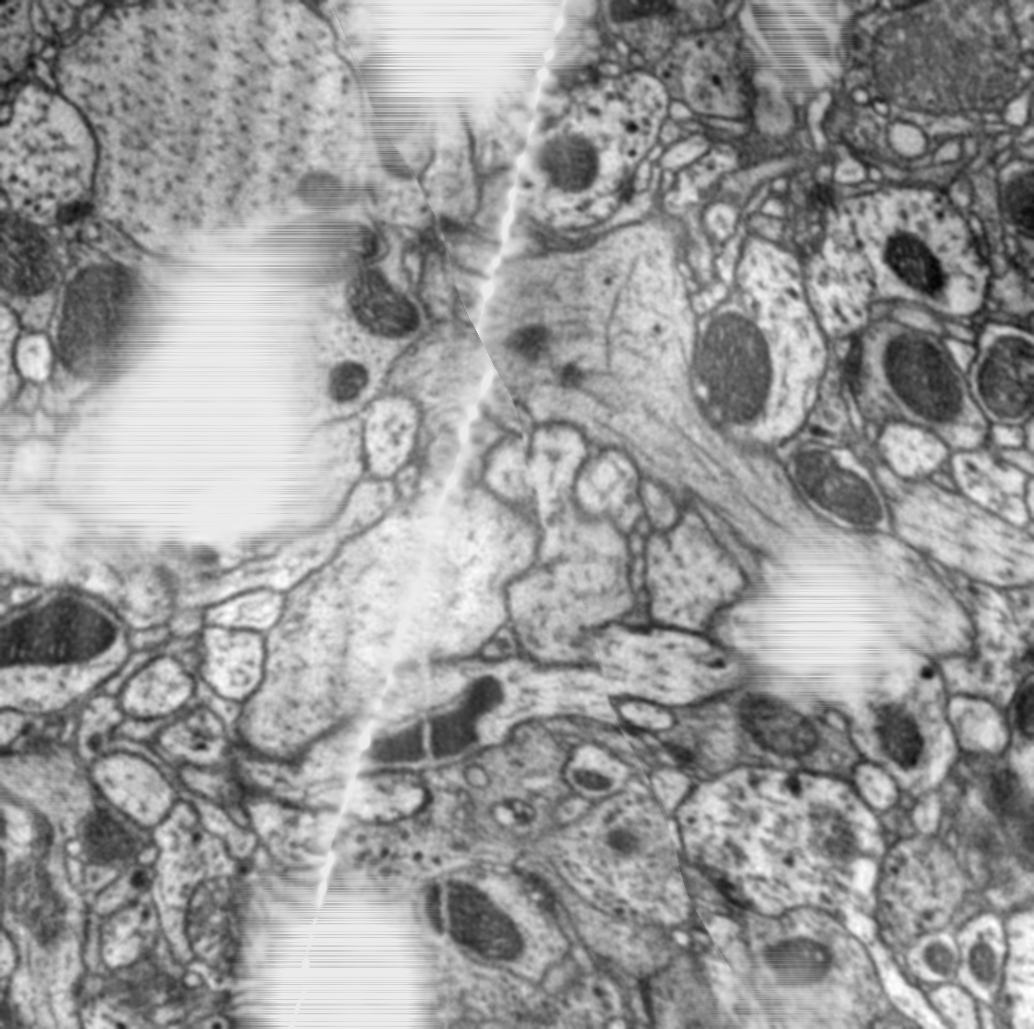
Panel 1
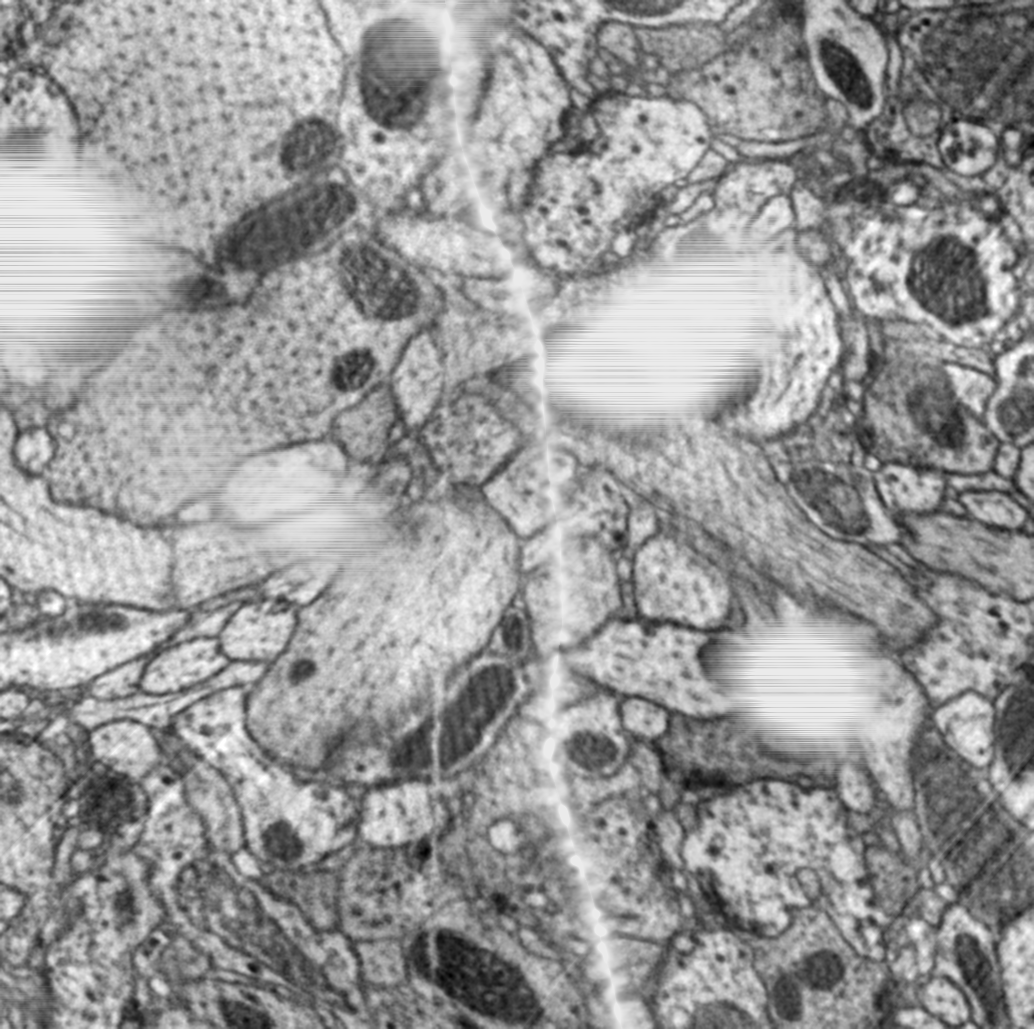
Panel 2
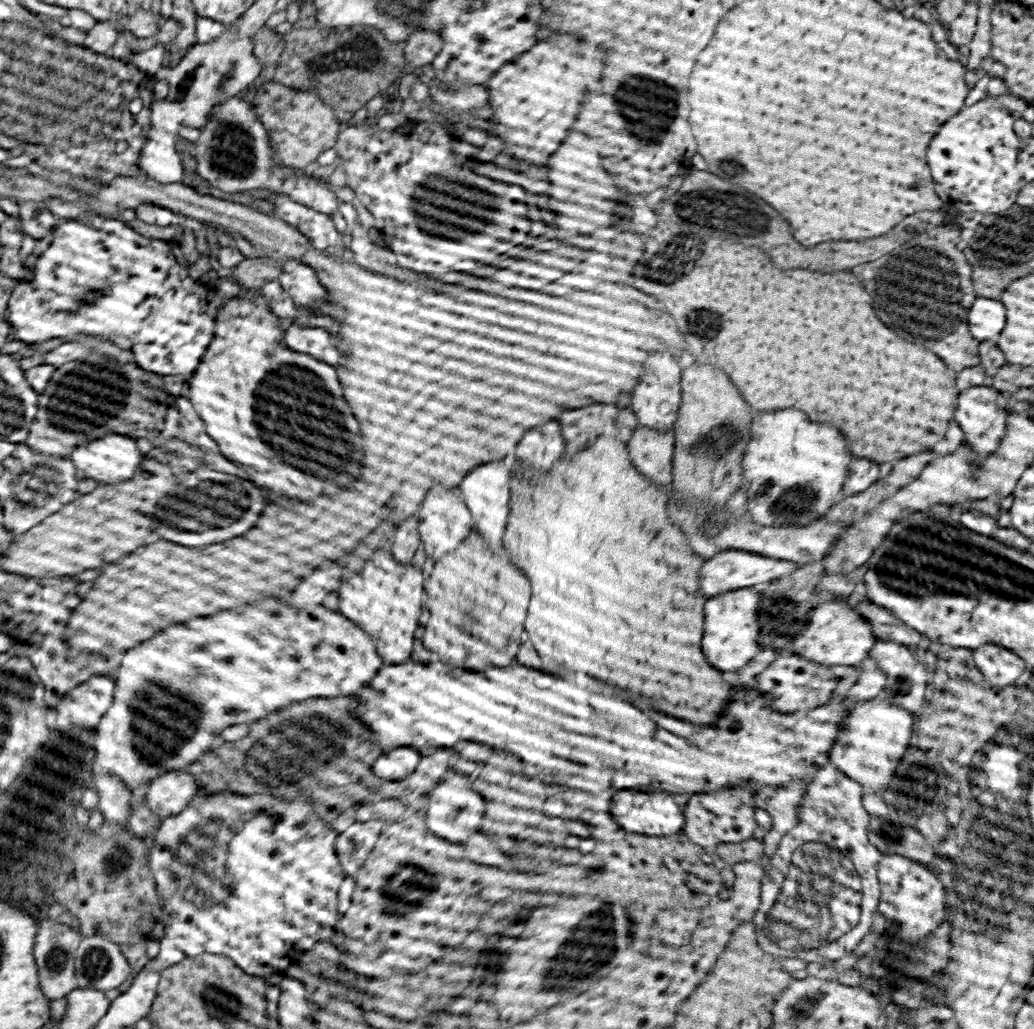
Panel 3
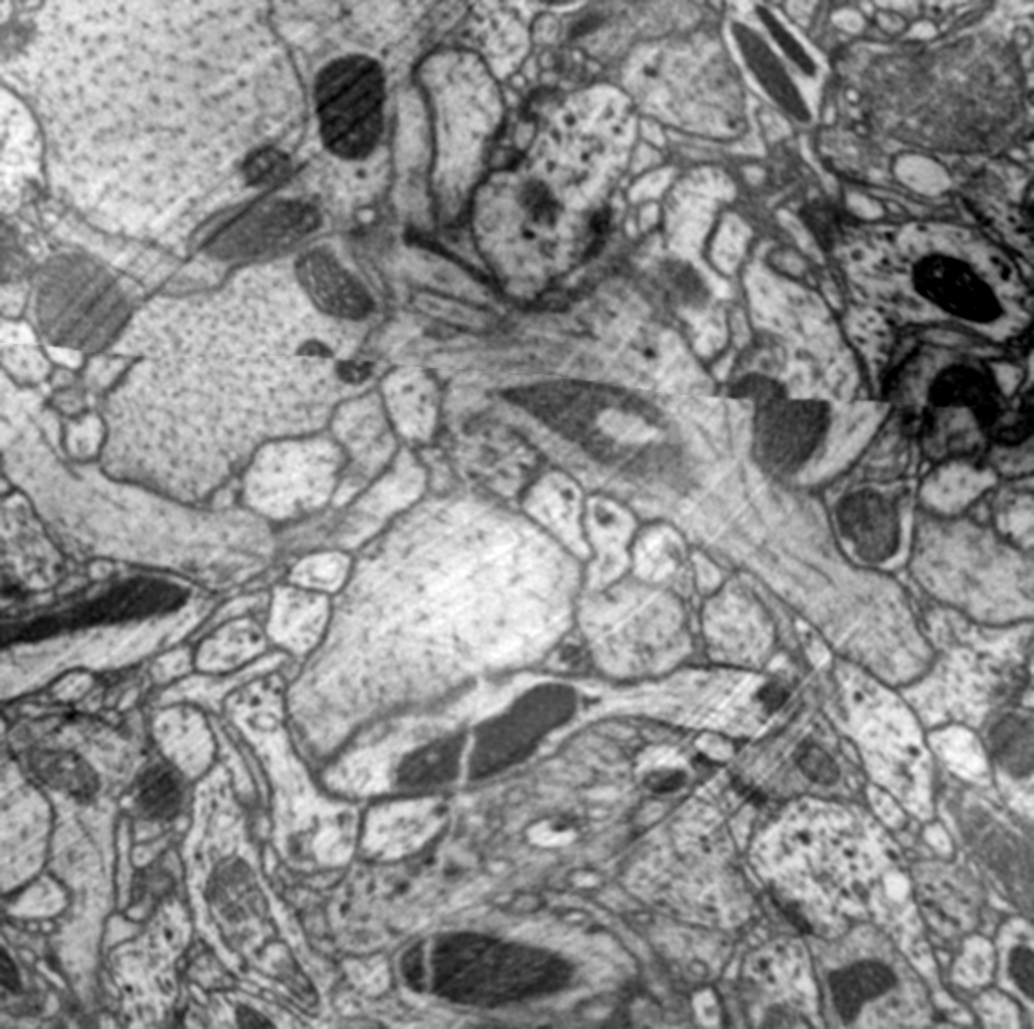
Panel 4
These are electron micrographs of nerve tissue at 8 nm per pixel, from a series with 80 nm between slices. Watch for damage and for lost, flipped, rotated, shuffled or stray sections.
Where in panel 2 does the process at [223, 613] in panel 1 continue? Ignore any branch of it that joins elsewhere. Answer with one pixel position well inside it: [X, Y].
[304, 581]

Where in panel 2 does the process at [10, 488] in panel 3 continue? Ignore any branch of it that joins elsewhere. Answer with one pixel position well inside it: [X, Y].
[999, 510]

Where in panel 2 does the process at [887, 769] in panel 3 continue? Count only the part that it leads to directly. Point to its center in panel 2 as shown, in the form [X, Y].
[125, 746]

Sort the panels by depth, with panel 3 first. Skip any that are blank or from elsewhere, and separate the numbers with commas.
3, 1, 4, 2

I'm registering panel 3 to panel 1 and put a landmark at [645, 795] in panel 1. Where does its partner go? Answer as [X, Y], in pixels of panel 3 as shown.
[402, 827]

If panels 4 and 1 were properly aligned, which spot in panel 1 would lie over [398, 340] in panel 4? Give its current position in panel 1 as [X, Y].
[441, 357]

